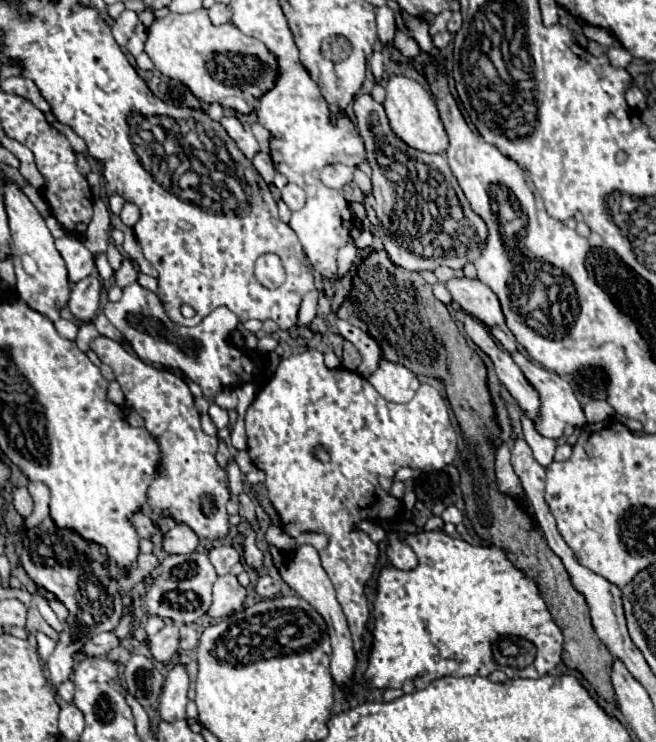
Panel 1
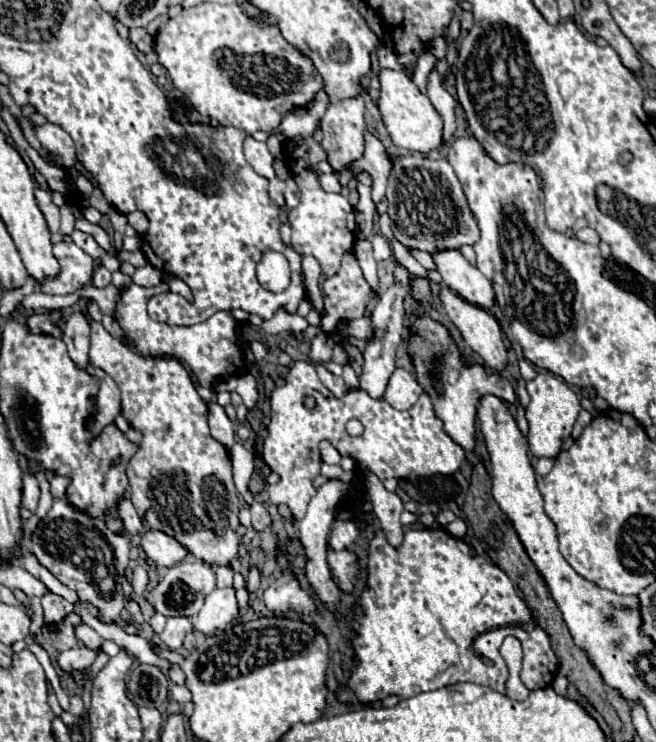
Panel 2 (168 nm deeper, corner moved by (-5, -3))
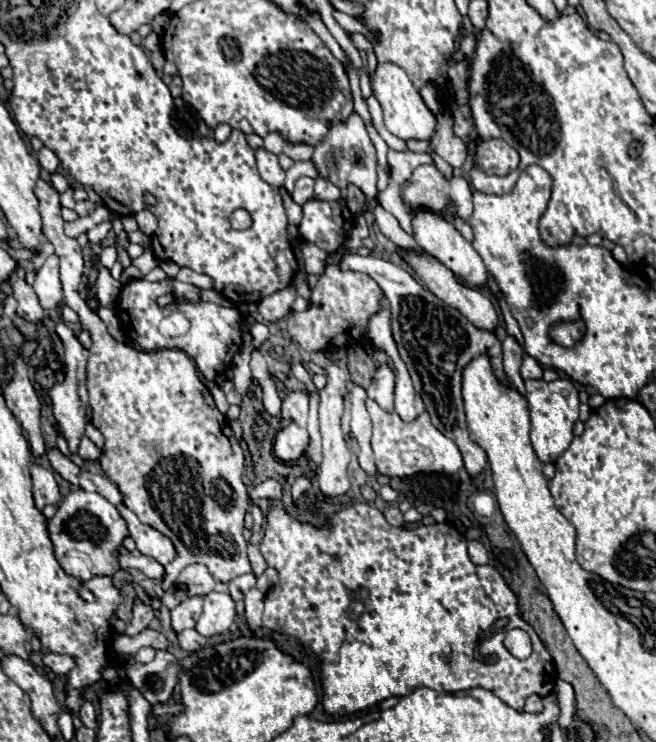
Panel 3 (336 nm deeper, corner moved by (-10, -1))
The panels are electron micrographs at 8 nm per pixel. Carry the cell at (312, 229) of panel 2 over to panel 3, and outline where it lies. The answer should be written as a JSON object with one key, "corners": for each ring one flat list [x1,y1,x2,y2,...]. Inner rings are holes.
{"corners":[[310,199,302,205,302,221,298,225,300,239,314,243,316,247,324,249,328,255,334,255,344,239,344,199,336,201,320,201,320,199]]}

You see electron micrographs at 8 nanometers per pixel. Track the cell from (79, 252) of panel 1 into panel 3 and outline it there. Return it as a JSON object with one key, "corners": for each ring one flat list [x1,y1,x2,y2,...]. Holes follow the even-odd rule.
{"corners":[[50,255,42,265,42,269,36,273,36,281,32,287,44,309,56,309,64,297,58,267,60,267,60,259,56,255]]}

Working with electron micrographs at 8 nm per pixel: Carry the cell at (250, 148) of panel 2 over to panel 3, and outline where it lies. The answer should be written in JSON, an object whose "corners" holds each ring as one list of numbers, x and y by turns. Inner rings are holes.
{"corners":[[258,147,254,151,256,155,256,163,258,163,258,171,262,175,262,179,266,183,270,183,272,187,280,187,284,183,284,171,278,165,278,157,270,151,266,151,264,147]]}

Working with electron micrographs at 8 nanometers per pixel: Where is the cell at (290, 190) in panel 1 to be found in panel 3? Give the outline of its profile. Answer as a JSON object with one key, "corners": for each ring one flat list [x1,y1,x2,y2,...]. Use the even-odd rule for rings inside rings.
{"corners":[[300,177,296,181,296,187,292,191,292,199,298,203,298,205,304,205,308,199,314,197,314,179,310,177]]}

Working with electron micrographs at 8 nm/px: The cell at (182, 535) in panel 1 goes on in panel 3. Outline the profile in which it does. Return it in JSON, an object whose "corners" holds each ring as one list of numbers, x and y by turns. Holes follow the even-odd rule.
{"corners":[[118,505,118,511,124,517,124,521,128,523,130,537,136,541,136,547,142,555,154,557,164,567,176,557,176,549,168,537,164,537,160,531,152,529,150,525,140,523,140,519,128,507]]}

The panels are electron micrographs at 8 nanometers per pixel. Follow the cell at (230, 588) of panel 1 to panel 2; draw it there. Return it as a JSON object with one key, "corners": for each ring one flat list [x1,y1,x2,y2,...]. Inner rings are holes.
{"corners":[[215,589,211,591,211,595,207,595,205,605,195,619,195,629,203,635,213,635,215,631,225,629,225,625,229,625,237,615,239,607,235,599,235,589]]}

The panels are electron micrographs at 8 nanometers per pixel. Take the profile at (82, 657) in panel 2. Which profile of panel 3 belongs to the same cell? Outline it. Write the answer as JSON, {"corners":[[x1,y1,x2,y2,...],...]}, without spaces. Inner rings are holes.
{"corners":[[46,653,44,659,42,659,42,663,46,667,50,667,58,675,66,675,66,673,70,673,76,667,76,659,74,657,58,655,58,653]]}

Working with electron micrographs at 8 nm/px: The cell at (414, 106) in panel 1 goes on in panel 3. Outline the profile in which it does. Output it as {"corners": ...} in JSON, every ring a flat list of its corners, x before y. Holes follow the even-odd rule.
{"corners":[[380,63,376,73,372,73,372,77,370,77,370,83,372,83,372,93,376,95,376,99,382,105,384,125,392,135,396,135,404,141,408,141,408,139,430,141,434,137,436,115,426,107,418,89,410,83,410,79,402,67,394,65,394,63]]}

